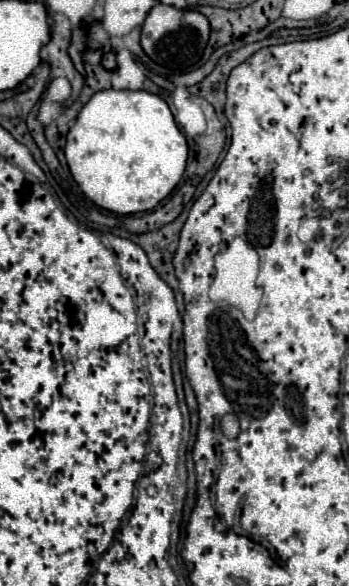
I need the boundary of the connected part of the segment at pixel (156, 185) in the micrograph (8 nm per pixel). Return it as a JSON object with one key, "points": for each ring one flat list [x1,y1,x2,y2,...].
{"points":[[142,89,94,93,66,137,66,161,74,181,98,207,120,215,152,211,168,197,184,174,188,150,168,103]]}

